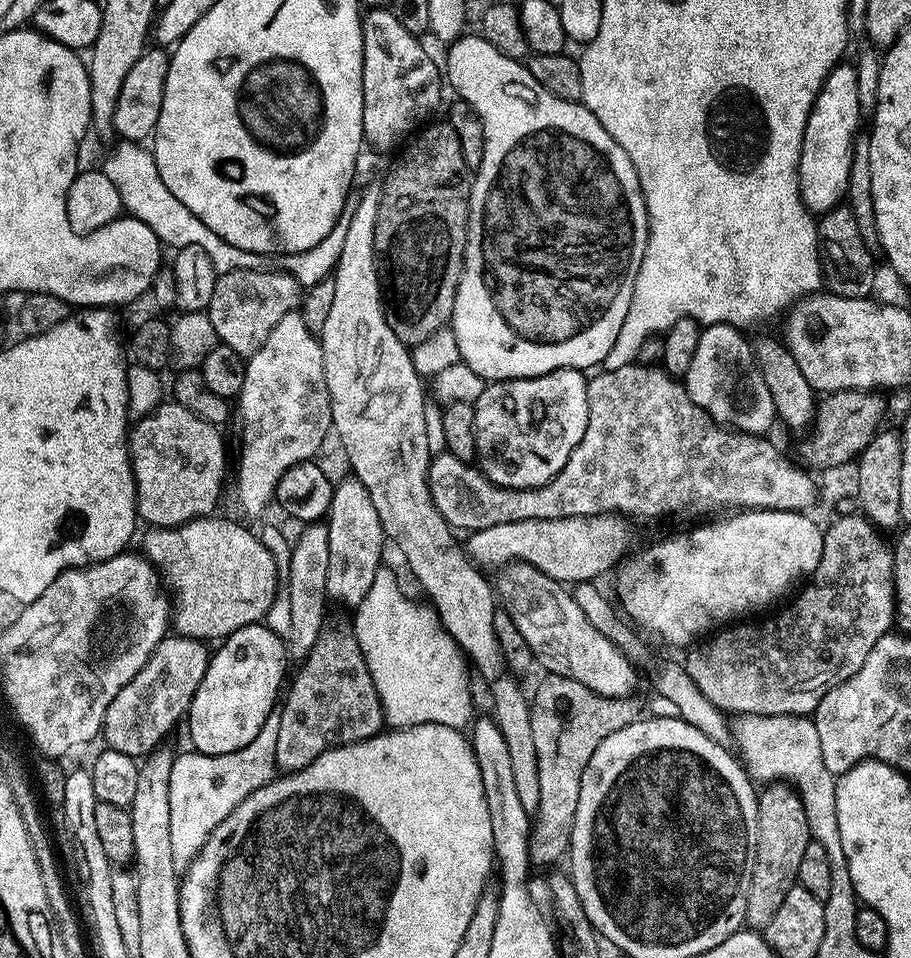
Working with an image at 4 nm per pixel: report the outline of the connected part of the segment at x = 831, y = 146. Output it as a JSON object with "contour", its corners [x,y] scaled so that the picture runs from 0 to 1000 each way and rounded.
{"contour":[[[923,65],[906,81],[887,121],[878,158],[878,206],[888,221],[903,223],[931,204],[940,133],[946,128],[942,109],[942,81],[934,66]]]}

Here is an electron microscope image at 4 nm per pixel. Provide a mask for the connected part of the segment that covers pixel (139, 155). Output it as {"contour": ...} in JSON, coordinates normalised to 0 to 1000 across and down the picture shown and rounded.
{"contour":[[[133,147],[123,163],[112,173],[116,182],[130,198],[135,218],[149,229],[160,232],[175,248],[177,256],[189,258],[189,261],[215,259],[222,261],[235,277],[238,287],[246,287],[258,281],[260,266],[257,259],[235,244],[216,224],[204,218],[191,203],[183,198],[173,182],[171,167],[166,158],[151,151],[148,147]]]}

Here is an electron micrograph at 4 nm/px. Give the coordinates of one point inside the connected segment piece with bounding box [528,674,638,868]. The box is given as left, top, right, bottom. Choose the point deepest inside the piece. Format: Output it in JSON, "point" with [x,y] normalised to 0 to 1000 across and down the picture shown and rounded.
{"point":[625,753]}

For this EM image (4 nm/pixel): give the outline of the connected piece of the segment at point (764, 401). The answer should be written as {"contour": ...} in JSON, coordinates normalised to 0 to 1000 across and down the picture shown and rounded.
{"contour":[[[802,338],[776,339],[768,348],[768,356],[749,400],[757,415],[780,438],[822,456],[834,457],[853,442],[852,425],[841,399],[836,399],[827,360],[820,359],[817,351],[813,343]]]}

